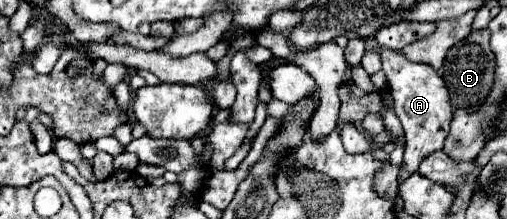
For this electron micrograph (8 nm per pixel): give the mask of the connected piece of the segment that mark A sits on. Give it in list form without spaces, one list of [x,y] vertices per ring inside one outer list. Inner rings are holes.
[[[382,49],[380,57],[382,57],[382,69],[386,71],[388,77],[390,95],[394,97],[394,109],[404,127],[404,137],[406,137],[400,179],[408,179],[412,173],[418,171],[418,165],[422,163],[422,159],[426,159],[426,155],[432,155],[434,151],[442,149],[446,135],[450,133],[454,107],[450,103],[448,87],[432,67],[422,63],[410,63],[406,61],[406,57],[402,57],[392,49]]]

